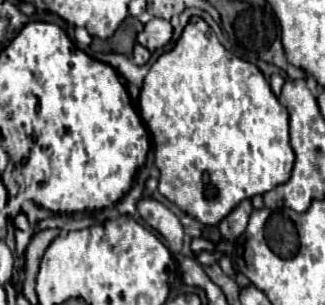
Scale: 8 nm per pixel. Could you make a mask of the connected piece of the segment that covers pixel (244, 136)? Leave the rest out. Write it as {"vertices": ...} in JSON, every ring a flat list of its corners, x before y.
{"vertices":[[199,17,189,21,175,49,151,65,141,87,139,111,155,141,161,195,203,225,217,225,243,199,263,195,289,181,295,153,289,145,285,107,273,95,263,73,253,63,229,53]]}

